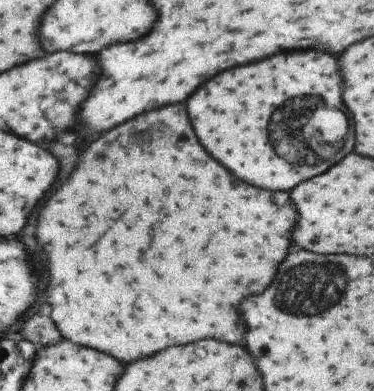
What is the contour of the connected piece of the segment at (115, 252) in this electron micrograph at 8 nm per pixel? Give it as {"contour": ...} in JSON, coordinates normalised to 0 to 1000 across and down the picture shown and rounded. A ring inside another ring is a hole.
{"contour":[[[495,263],[447,269],[436,279],[409,284],[409,294],[398,284],[393,294],[372,294],[366,304],[345,304],[340,315],[313,320],[297,335],[286,335],[281,350],[265,350],[254,366],[243,366],[243,376],[211,407],[211,422],[195,437],[195,448],[184,453],[184,463],[168,468],[131,504],[131,519],[120,519],[120,529],[104,550],[99,611],[115,627],[115,637],[126,647],[126,662],[131,662],[126,693],[131,693],[136,724],[131,724],[131,739],[126,739],[126,775],[136,780],[136,816],[147,821],[147,831],[168,852],[168,862],[179,862],[184,872],[195,872],[206,882],[265,893],[275,903],[291,903],[329,928],[356,928],[377,913],[425,903],[430,893],[447,893],[447,887],[463,887],[463,882],[516,877],[516,872],[532,872],[532,867],[548,867],[548,862],[570,862],[570,867],[607,872],[607,877],[650,877],[660,839],[644,816],[644,806],[639,806],[639,775],[655,760],[693,754],[719,734],[719,724],[741,703],[741,688],[746,688],[751,668],[767,657],[767,637],[778,627],[778,586],[789,581],[794,555],[799,555],[799,545],[794,545],[794,529],[778,514],[773,494],[671,478],[671,473],[639,463],[607,432],[596,432],[596,422],[586,422],[575,407],[564,407],[564,396],[527,361],[527,345],[521,345],[516,325],[505,315],[505,299],[500,299],[500,269]],[[302,350],[329,350],[329,376],[313,386],[313,396],[302,391],[302,407],[297,407]],[[457,632],[473,637],[473,647],[463,657],[457,657]],[[425,647],[436,647],[436,678],[430,678]],[[398,724],[404,724],[398,744],[393,744],[393,734],[382,734],[377,754],[361,749],[361,739],[372,739],[372,729],[398,729]]]}

